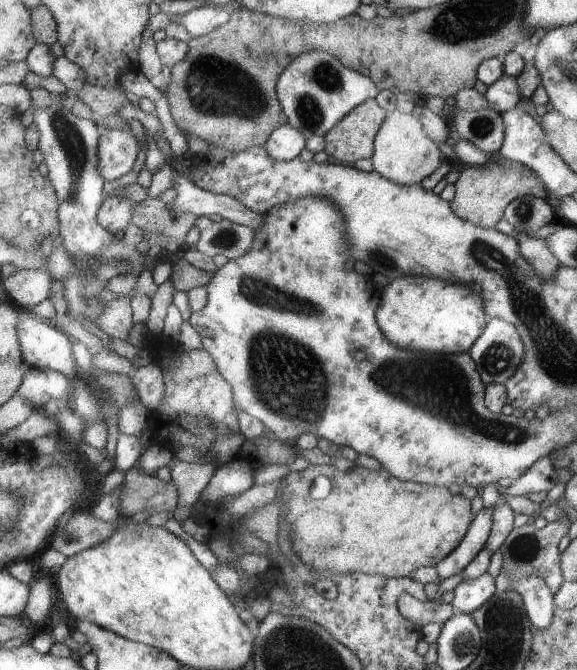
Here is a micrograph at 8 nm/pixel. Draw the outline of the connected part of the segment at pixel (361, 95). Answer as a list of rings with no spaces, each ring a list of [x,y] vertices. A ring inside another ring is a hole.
[[[311,50],[295,58],[291,65],[283,72],[278,81],[278,100],[282,104],[284,114],[287,114],[288,124],[303,132],[305,136],[324,136],[330,133],[339,122],[343,121],[353,110],[365,104],[367,100],[376,99],[381,91],[376,83],[365,74],[347,68],[341,60],[321,50]]]

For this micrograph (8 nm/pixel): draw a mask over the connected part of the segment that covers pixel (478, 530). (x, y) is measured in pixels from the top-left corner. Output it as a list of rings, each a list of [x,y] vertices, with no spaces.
[[[497,504],[483,507],[475,516],[471,529],[467,532],[467,537],[463,538],[463,542],[449,556],[439,562],[436,568],[439,576],[441,576],[441,582],[461,570],[463,572],[486,548],[492,532],[495,510],[497,510]]]

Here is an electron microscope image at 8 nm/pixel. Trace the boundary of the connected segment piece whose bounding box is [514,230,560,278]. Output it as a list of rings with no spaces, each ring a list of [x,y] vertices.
[[[525,230],[518,233],[514,231],[514,234],[518,238],[521,254],[535,268],[535,272],[541,274],[543,278],[555,278],[557,270],[560,268],[560,262],[551,252],[546,238],[535,238],[535,236],[527,234]]]

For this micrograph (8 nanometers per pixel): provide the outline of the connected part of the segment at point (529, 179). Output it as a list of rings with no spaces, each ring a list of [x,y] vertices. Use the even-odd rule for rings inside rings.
[[[498,154],[489,158],[485,166],[462,166],[461,175],[455,184],[456,196],[450,203],[458,218],[473,222],[475,226],[495,229],[497,222],[504,219],[507,206],[523,196],[548,199],[548,187],[537,172],[529,166],[504,158]]]

